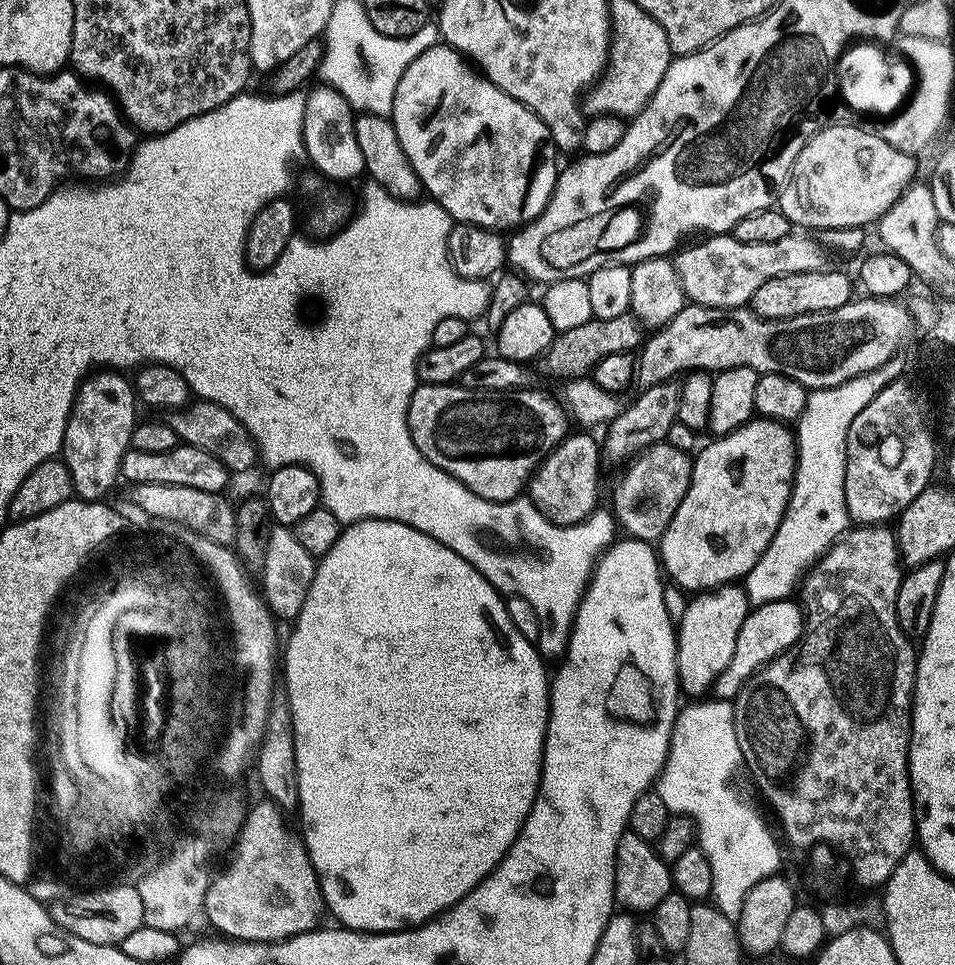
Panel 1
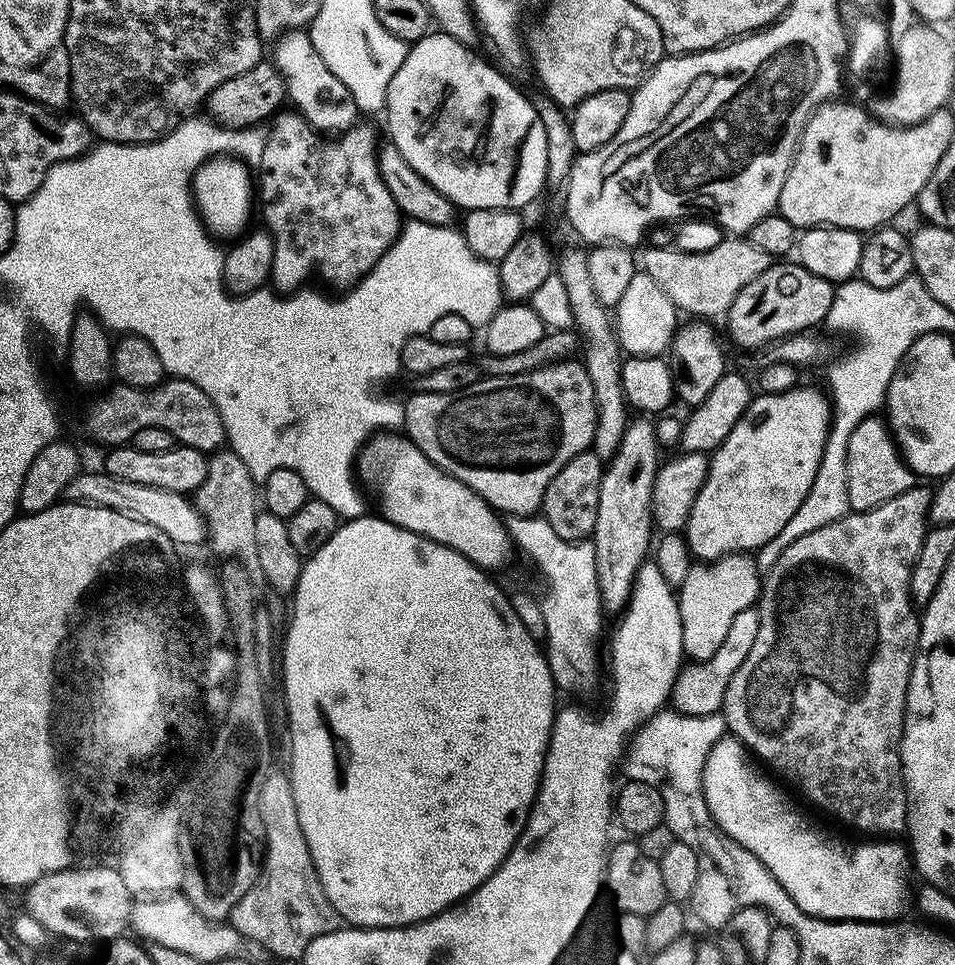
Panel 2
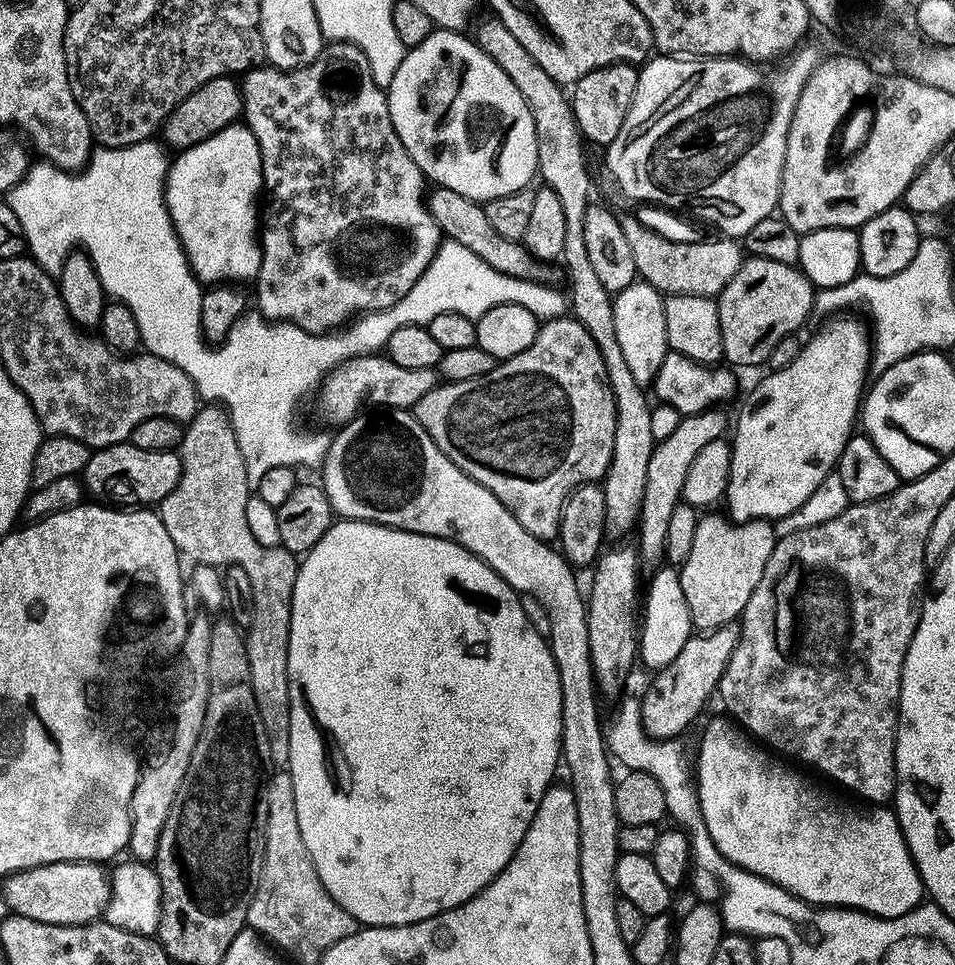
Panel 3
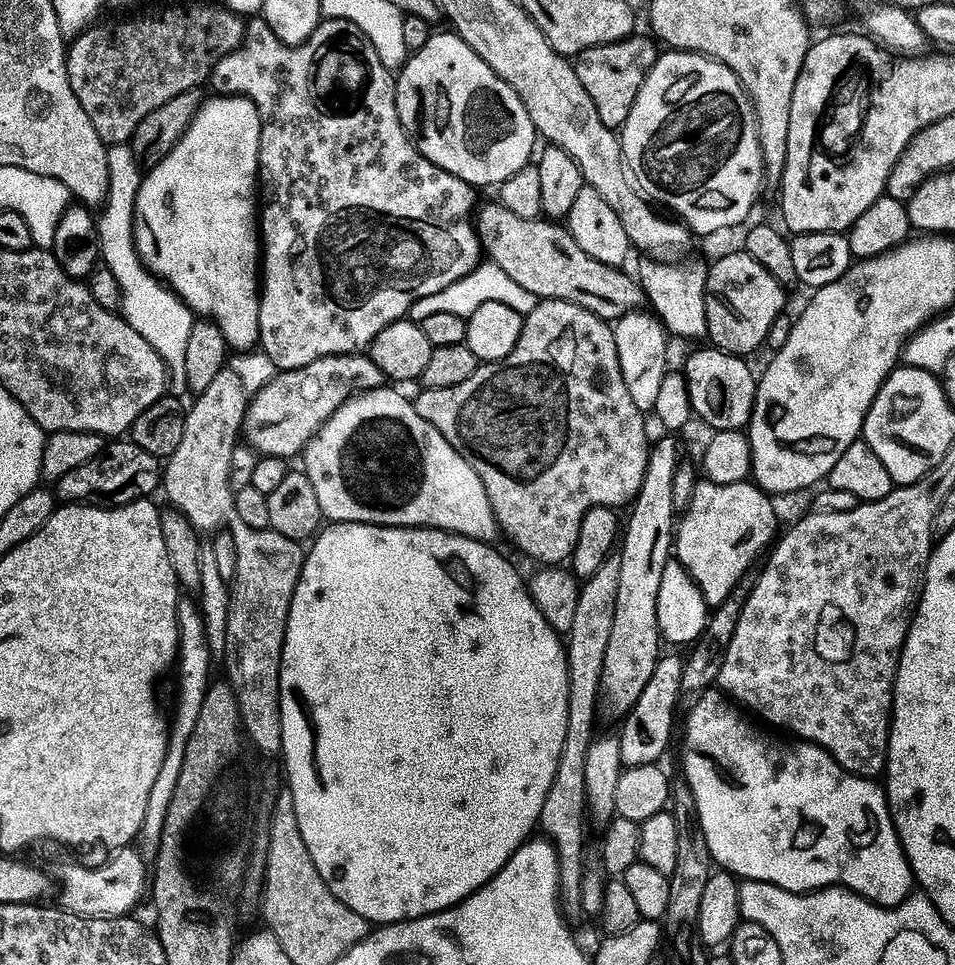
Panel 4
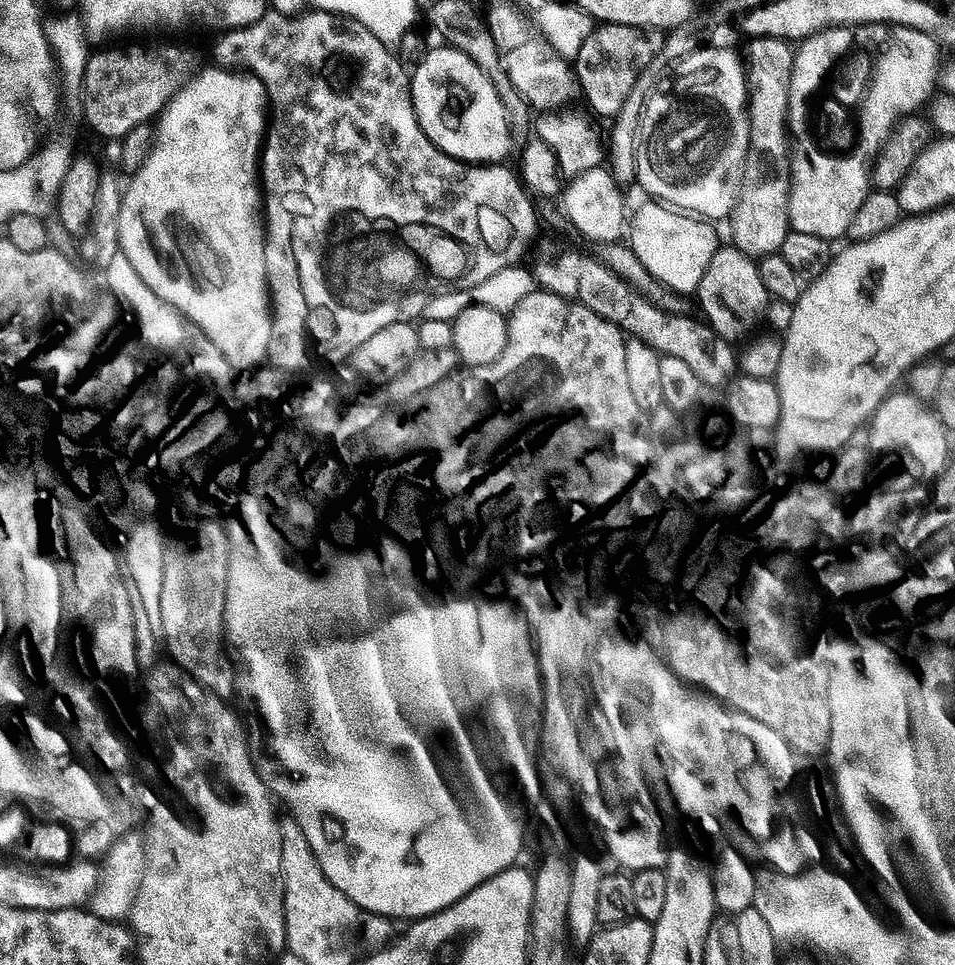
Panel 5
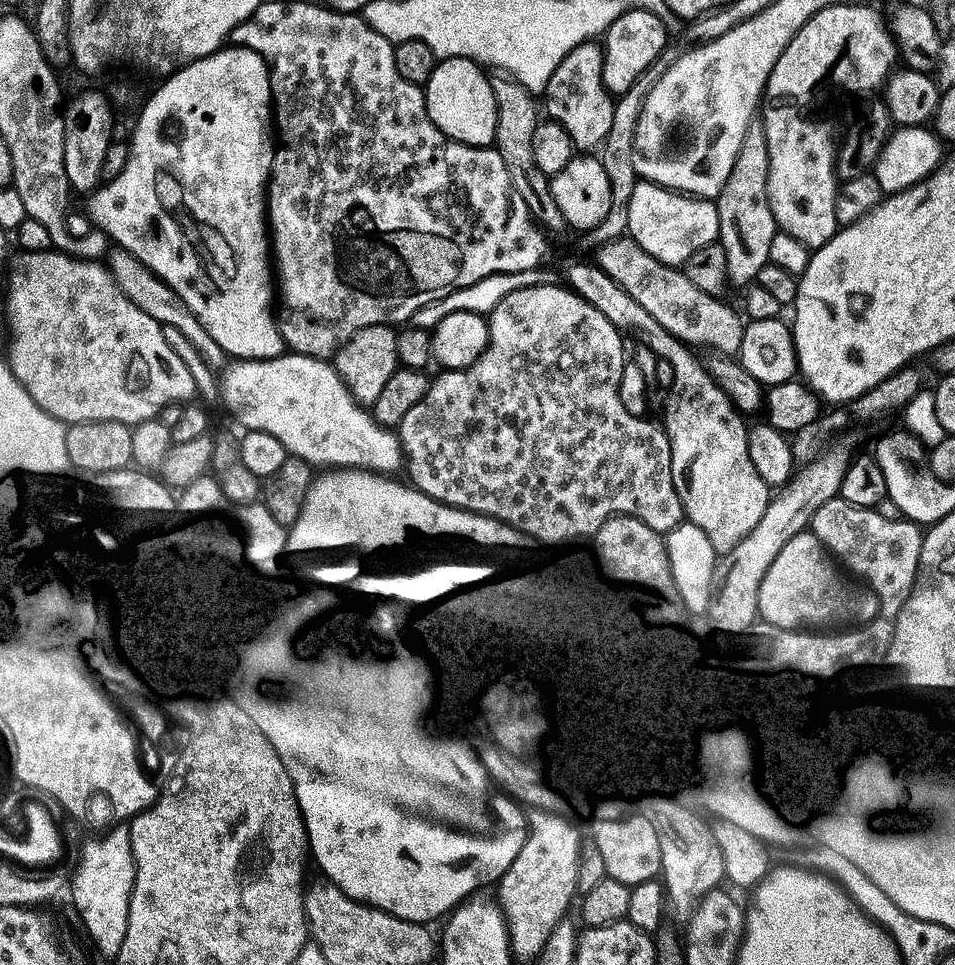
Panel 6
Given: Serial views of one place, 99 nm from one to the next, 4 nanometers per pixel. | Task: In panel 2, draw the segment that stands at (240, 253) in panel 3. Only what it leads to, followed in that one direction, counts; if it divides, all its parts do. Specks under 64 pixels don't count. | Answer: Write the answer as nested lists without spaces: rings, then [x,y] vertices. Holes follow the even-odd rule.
[[[235,158],[210,160],[196,171],[196,179],[192,182],[196,211],[200,213],[205,228],[221,241],[235,241],[249,231],[248,223],[252,220],[254,176],[248,172],[251,172],[249,167]]]

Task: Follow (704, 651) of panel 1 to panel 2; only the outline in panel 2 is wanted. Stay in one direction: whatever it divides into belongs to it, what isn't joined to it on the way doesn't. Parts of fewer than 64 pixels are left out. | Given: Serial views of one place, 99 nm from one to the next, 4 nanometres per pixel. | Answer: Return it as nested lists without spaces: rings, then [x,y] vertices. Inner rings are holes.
[[[751,555],[693,563],[688,579],[678,589],[685,657],[692,662],[714,658],[714,654],[722,650],[726,638],[730,638],[730,629],[734,627],[738,614],[746,614],[746,610],[757,607],[761,591],[762,569]]]

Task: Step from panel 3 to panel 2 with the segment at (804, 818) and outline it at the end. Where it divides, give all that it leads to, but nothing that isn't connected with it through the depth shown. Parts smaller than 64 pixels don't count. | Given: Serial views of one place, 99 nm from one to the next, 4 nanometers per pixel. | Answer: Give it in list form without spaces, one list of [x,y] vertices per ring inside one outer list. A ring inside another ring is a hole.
[[[726,734],[714,746],[704,771],[704,797],[712,812],[716,825],[731,838],[758,858],[778,878],[780,885],[807,916],[819,920],[858,920],[865,924],[886,924],[896,922],[908,908],[908,879],[914,876],[914,864],[910,852],[892,838],[880,838],[875,842],[864,842],[851,848],[835,840],[828,832],[815,828],[800,813],[800,808],[779,788],[775,779],[767,780],[756,773],[757,765],[750,759],[750,753],[737,736]]]

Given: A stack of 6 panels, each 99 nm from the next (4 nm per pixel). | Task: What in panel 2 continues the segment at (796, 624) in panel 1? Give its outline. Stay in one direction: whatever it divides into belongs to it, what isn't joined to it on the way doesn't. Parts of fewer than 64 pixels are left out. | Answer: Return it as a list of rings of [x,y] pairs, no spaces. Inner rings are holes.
[[[756,608],[746,610],[746,614],[738,614],[734,627],[730,629],[730,638],[714,654],[714,658],[703,662],[692,662],[681,671],[676,685],[672,687],[671,707],[683,716],[715,716],[723,713],[726,690],[730,690],[730,682],[734,682],[734,674],[742,670],[742,662],[750,658],[750,650],[754,650],[754,642],[758,642],[760,633],[760,613]]]

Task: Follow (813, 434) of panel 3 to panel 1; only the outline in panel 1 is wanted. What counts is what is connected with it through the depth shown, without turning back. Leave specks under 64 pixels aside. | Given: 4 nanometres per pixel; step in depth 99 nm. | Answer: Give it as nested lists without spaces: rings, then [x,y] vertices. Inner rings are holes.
[[[763,418],[753,419],[751,424],[747,424],[744,428],[739,428],[734,434],[722,436],[713,439],[709,448],[701,447],[698,455],[695,457],[692,466],[692,481],[690,482],[690,490],[686,494],[686,498],[678,506],[678,510],[674,514],[674,518],[668,523],[668,528],[664,532],[664,537],[658,541],[658,555],[667,579],[673,585],[681,588],[687,594],[699,594],[702,592],[712,592],[716,588],[727,588],[735,585],[737,582],[747,581],[748,576],[754,570],[754,566],[758,566],[758,562],[762,558],[762,554],[766,554],[766,550],[770,546],[770,542],[774,542],[774,534],[778,534],[778,526],[782,526],[782,522],[786,518],[786,510],[790,506],[790,498],[794,490],[794,482],[796,481],[796,457],[798,455],[798,436],[795,431],[792,432],[787,423],[779,420],[766,420]]]

